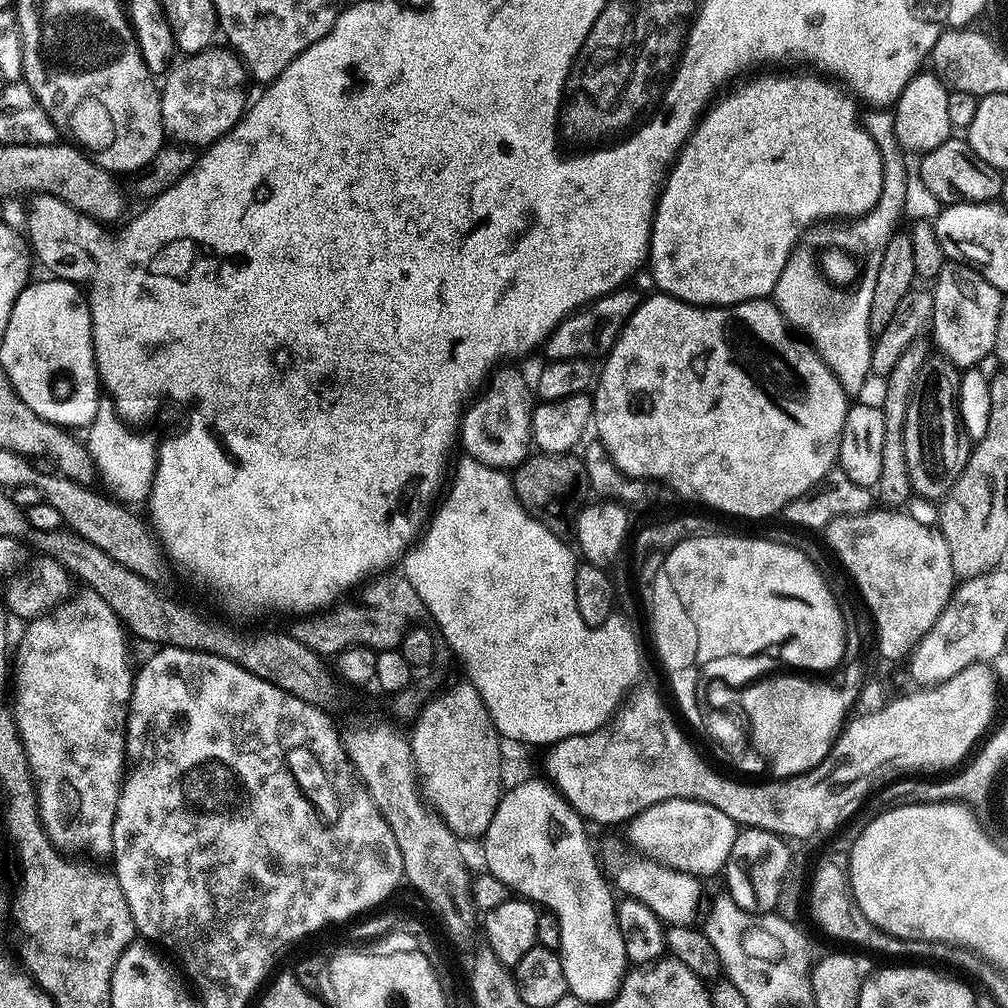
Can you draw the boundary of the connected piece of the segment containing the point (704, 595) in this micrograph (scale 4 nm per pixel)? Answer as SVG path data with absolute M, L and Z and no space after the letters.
M697 534L680 540L673 548L667 549L665 558L679 596L688 604L688 612L696 619L701 655L709 657L716 653L719 656L730 652L739 657L753 652L759 657L761 652L779 650L782 658L794 670L824 674L820 672L831 673L839 669L840 659L846 653L844 618L831 586L825 582L814 561L790 545L767 538L751 540L748 536L712 535Z

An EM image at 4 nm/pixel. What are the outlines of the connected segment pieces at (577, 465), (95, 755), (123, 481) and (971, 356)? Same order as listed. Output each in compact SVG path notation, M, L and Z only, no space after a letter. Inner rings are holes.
M540 452L529 455L527 460L517 464L511 473L512 485L516 491L518 502L531 516L550 534L561 538L569 535L570 525L585 499L584 492L589 491L586 478L586 466L579 455L563 452L562 454L550 454ZM581 499L581 500L580 500Z
M91 590L73 591L63 602L55 608L47 611L36 619L27 621L23 625L24 633L20 636L20 645L14 648L14 675L10 680L12 688L12 704L10 711L16 719L16 733L20 735L20 741L24 747L24 753L28 759L28 770L32 774L36 788L36 807L40 810L40 821L44 827L44 833L52 839L52 845L68 854L80 852L88 848L92 856L111 857L112 843L114 842L114 818L116 807L120 797L120 785L126 771L126 753L124 743L126 742L126 726L128 725L128 703L132 697L132 681L134 679L134 668L128 665L128 656L124 653L124 636L126 629L120 620L102 602L98 593Z
M101 410L94 414L91 424L86 429L88 453L92 456L99 479L100 476L104 479L103 487L107 495L125 506L143 505L147 501L156 477L158 459L157 445L152 445L150 441L143 440L132 432L135 431L125 424L114 410Z
M945 262L930 291L930 340L935 347L936 344L940 347L937 348L939 355L961 370L983 365L983 360L991 357L996 347L1002 293L967 262Z

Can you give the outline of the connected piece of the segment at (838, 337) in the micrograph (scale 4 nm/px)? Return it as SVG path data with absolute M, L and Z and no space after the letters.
M797 242L790 250L790 258L786 258L786 266L782 266L782 274L778 274L778 282L770 299L793 333L802 334L803 339L807 340L826 362L826 366L838 378L842 390L847 392L849 397L856 398L863 390L864 383L870 380L872 371L870 358L874 337L868 330L868 292L860 292L860 296L856 294L856 300L852 300L848 308L840 308L840 316L832 316L832 312L824 312L824 308L832 304L832 296L820 296L820 300L816 300L816 288L824 288L827 283L824 276L816 280L819 275L820 269L812 272L812 268L804 264L804 248Z

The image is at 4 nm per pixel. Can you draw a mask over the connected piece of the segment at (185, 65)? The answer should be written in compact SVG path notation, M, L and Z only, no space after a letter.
M227 46L205 48L203 52L193 52L185 55L183 59L181 64L180 61L173 63L162 80L160 105L162 106L164 130L171 139L172 136L176 139L173 141L177 145L203 150L209 144L213 144L215 140L221 140L244 115L246 105L250 100L250 95L248 96L250 77L243 60Z

